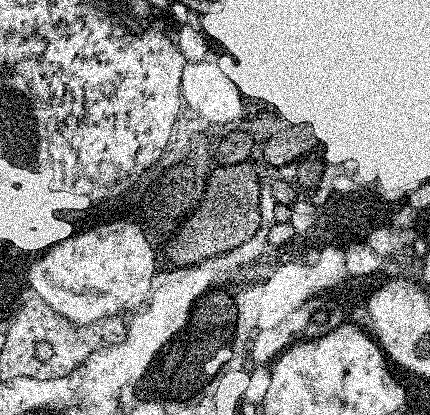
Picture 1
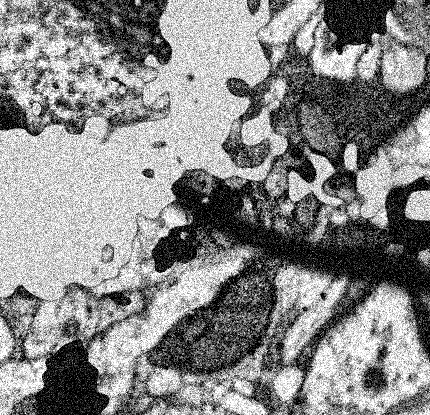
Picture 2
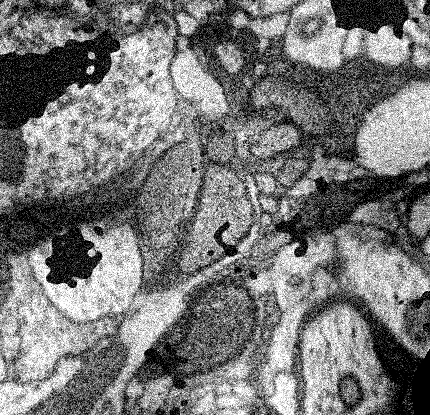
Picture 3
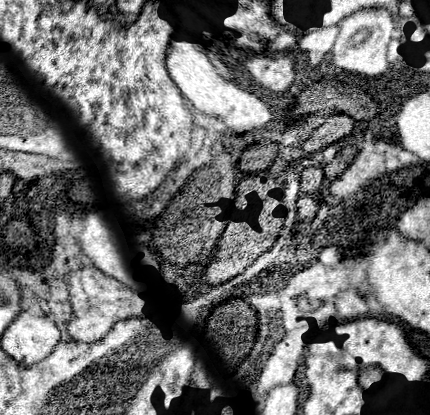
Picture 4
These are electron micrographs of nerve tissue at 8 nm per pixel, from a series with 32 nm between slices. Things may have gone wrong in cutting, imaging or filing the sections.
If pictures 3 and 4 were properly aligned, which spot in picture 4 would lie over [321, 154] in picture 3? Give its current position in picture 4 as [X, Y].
[370, 138]

